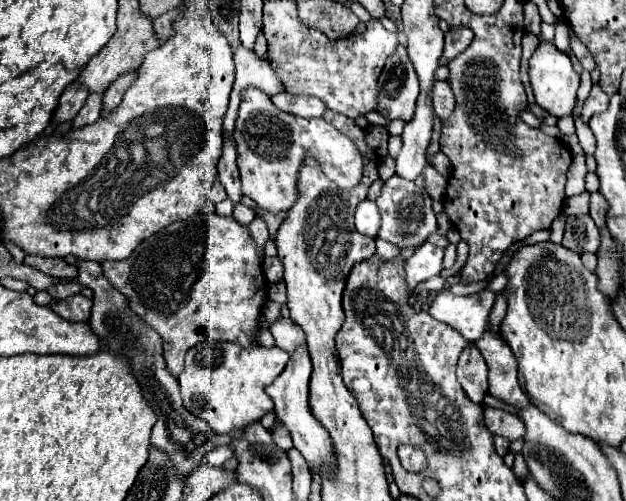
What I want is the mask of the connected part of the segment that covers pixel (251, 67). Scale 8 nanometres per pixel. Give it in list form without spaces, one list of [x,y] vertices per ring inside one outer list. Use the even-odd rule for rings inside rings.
[[[238,47],[234,51],[234,63],[236,63],[236,81],[234,81],[234,89],[230,95],[230,107],[224,117],[224,131],[226,133],[234,131],[234,121],[238,117],[238,107],[240,107],[240,97],[246,87],[262,89],[266,95],[274,95],[274,93],[284,91],[284,87],[276,79],[276,73],[272,71],[272,67],[266,61],[258,59],[256,53],[246,51],[244,47]]]

